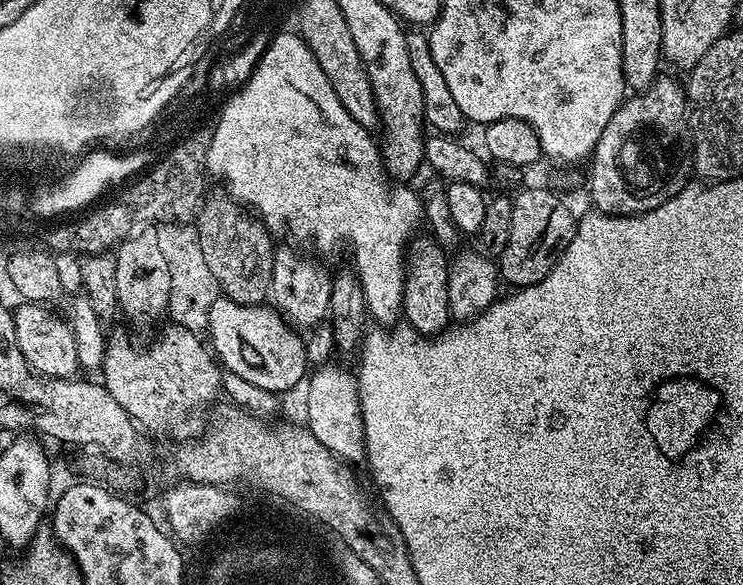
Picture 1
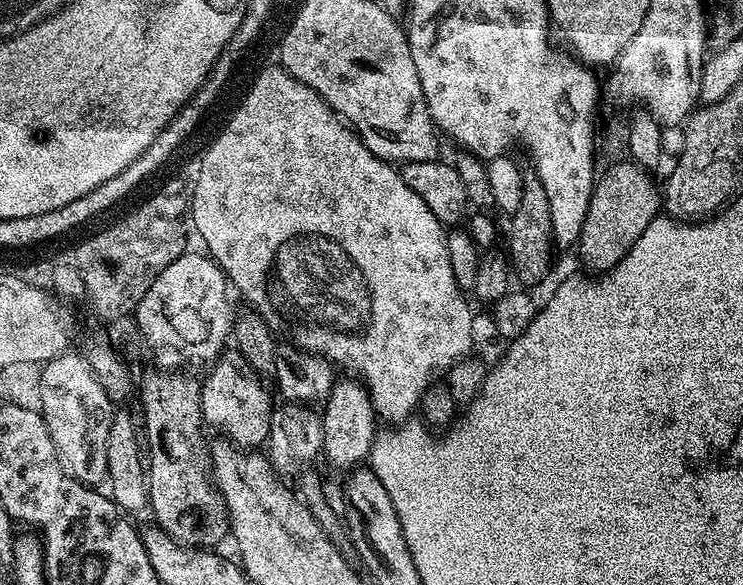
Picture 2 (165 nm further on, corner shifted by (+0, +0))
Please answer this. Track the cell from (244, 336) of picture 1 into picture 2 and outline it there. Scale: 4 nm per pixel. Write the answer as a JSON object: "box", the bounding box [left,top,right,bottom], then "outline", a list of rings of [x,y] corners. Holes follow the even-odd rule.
{"box":[200,350,274,450],"outline":[[[228,350],[211,365],[212,373],[203,377],[200,385],[200,415],[203,423],[221,432],[221,437],[227,438],[241,450],[256,450],[267,441],[271,429],[271,416],[274,409],[272,396],[264,389],[265,381],[259,372],[249,366],[244,355],[238,350]]]}

